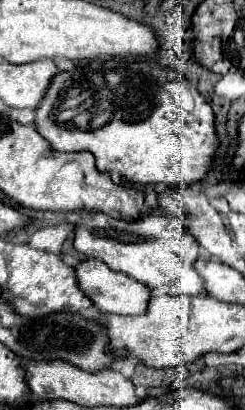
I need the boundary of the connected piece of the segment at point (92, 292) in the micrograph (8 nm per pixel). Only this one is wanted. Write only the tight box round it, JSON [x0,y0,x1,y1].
[75,259,149,315]

